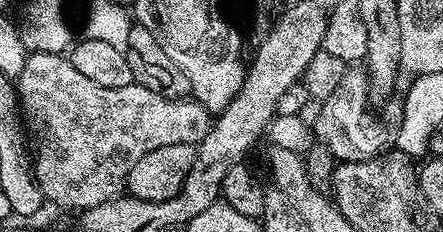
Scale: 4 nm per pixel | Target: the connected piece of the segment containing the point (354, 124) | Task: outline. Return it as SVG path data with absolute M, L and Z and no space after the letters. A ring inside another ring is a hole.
M348 69L341 79L341 85L337 85L337 90L323 100L321 117L318 117L313 128L314 138L325 144L336 160L345 163L365 161L392 150L396 128L392 124L390 127L383 119L367 115L367 107L367 72L363 69Z

